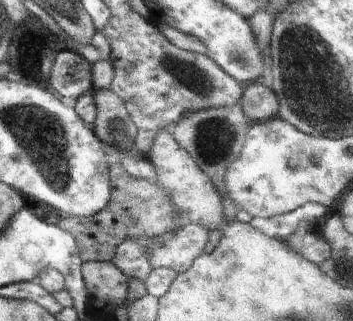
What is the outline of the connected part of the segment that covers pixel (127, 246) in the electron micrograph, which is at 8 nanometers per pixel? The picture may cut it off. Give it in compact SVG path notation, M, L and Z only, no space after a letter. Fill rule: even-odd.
M126 239L117 246L111 263L125 274L126 280L137 278L145 281L151 271L151 262L147 252L147 244L140 244L136 239Z

